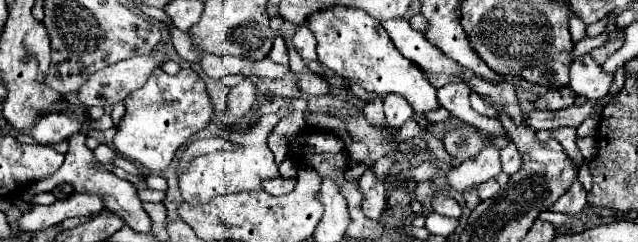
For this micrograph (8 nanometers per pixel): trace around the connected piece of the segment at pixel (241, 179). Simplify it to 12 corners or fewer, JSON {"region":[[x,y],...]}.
{"region":[[281,117],[231,129],[237,149],[193,157],[179,177],[189,205],[279,177],[267,135]]}

